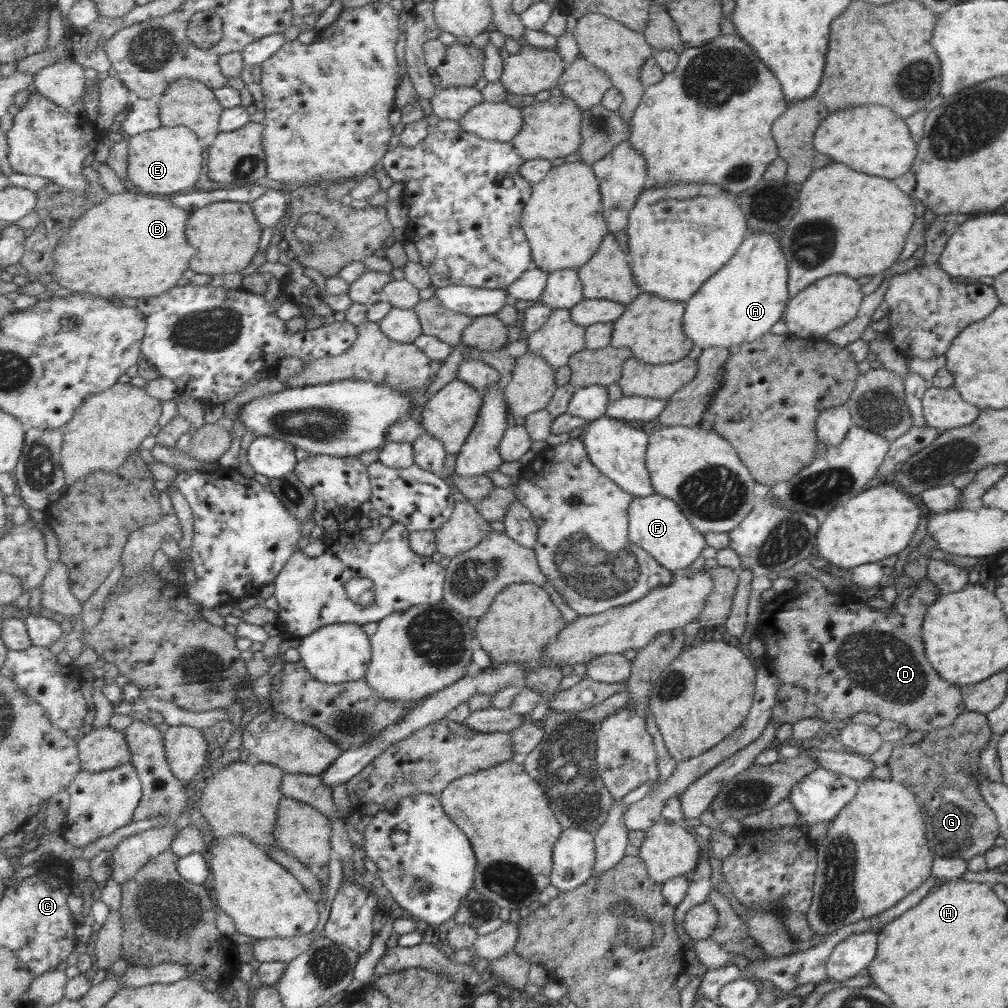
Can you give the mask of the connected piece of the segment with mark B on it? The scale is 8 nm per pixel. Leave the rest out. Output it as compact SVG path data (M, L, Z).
M137 189L110 195L100 206L84 214L84 218L80 218L76 226L61 238L55 252L58 268L53 274L54 281L76 293L92 293L116 301L124 297L139 300L164 294L178 286L184 272L190 270L190 260L198 254L198 249L191 245L186 234L188 220L190 214L184 208L174 206L170 200L156 196L150 198L148 193Z

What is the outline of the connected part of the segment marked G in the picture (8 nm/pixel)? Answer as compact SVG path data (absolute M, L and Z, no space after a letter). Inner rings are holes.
M966 710L961 712L952 724L928 731L922 742L912 742L912 745L895 745L892 755L887 760L891 780L905 786L915 794L918 802L922 802L924 822L928 826L926 842L930 850L938 854L938 857L961 858L968 861L973 856L982 855L995 846L994 840L999 836L999 822L995 812L983 799L975 779L975 774L979 772L978 755L988 746L992 733L985 714Z

